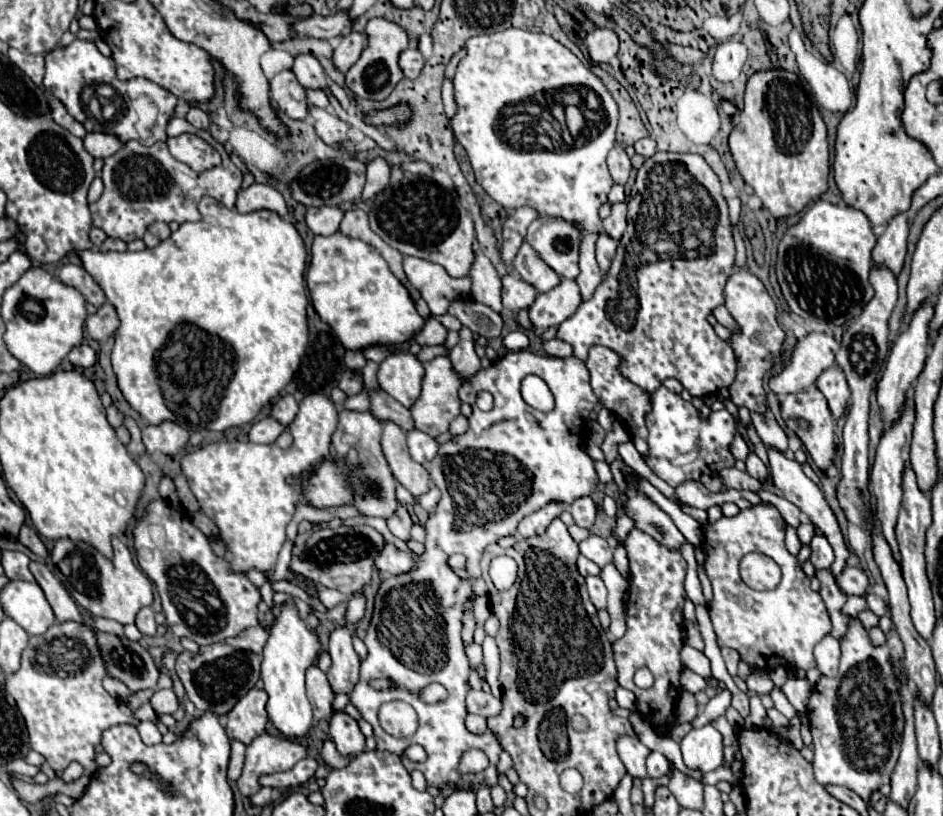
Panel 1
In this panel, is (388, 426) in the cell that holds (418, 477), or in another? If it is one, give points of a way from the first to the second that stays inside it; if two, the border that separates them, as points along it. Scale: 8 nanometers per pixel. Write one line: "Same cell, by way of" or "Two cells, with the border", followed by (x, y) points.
Same cell, by way of (398, 451)

